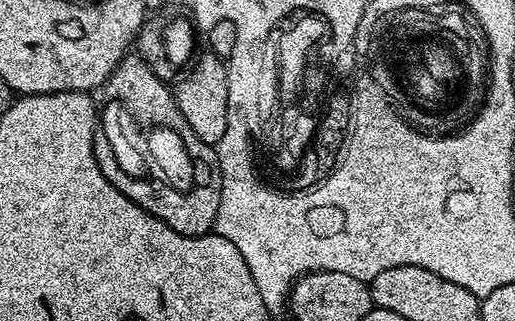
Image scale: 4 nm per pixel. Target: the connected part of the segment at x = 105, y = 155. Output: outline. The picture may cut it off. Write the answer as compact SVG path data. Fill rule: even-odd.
M129 53L120 61L119 69L113 71L106 84L107 90L127 100L128 112L137 120L145 119L148 125L165 127L178 131L185 142L189 155L195 160L198 168L198 182L189 191L175 191L163 182L151 183L148 177L132 178L119 168L118 161L112 156L111 146L104 142L94 142L94 157L98 161L100 171L130 201L134 201L146 213L158 217L170 229L183 235L207 235L215 228L218 217L218 201L220 200L220 163L216 160L216 152L209 144L193 136L186 117L182 117L182 109L178 109L173 88L165 80L160 79L144 64L140 56Z

